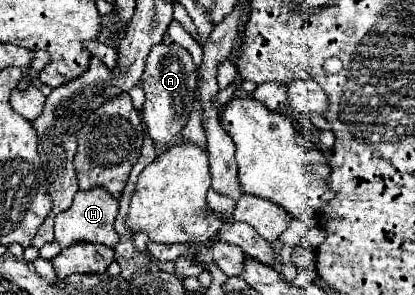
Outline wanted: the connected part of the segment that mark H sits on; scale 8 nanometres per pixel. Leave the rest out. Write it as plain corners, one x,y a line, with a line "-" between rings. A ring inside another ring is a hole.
102,186
80,190
74,196
74,204
62,214
56,214
54,236
62,248
74,242
94,242
94,244
104,244
104,246
114,248
118,242
118,234
114,230
116,214
118,214
118,198
114,198
108,190
102,190

